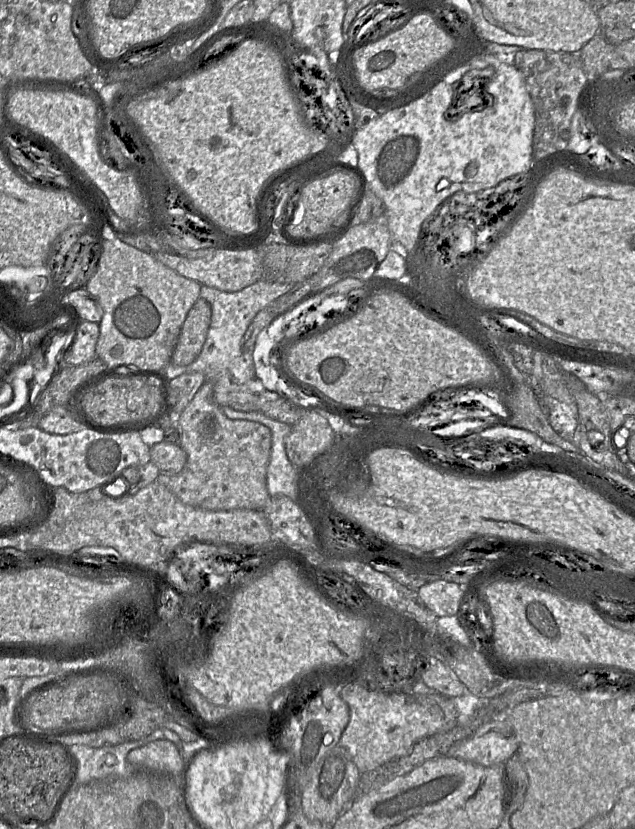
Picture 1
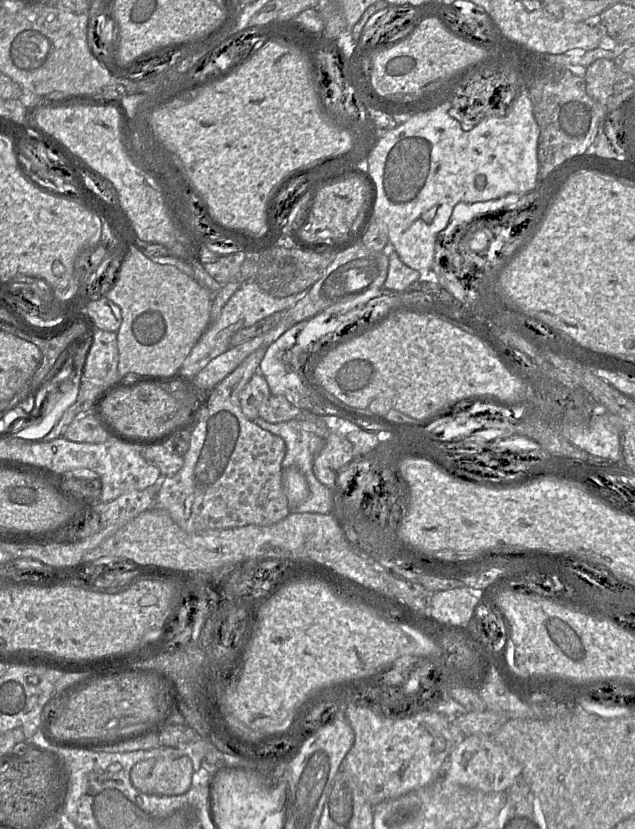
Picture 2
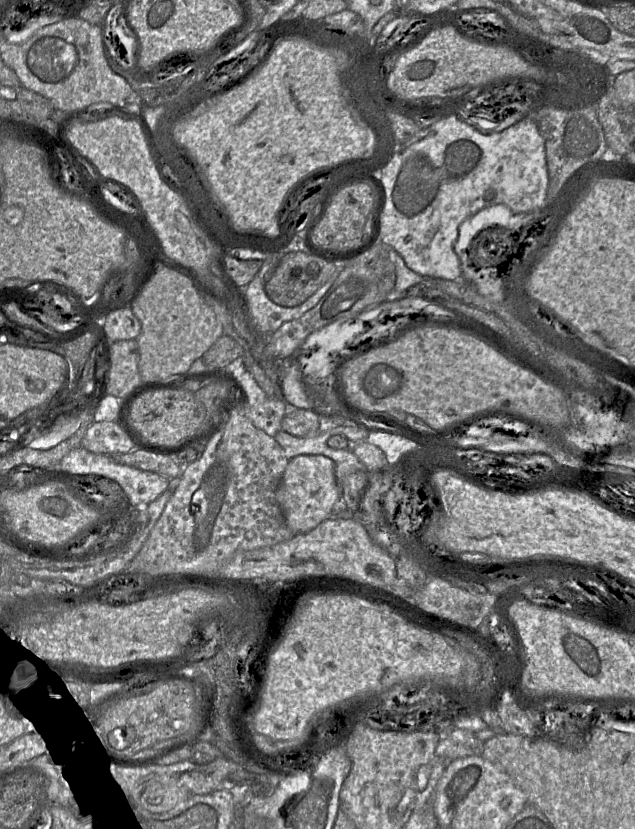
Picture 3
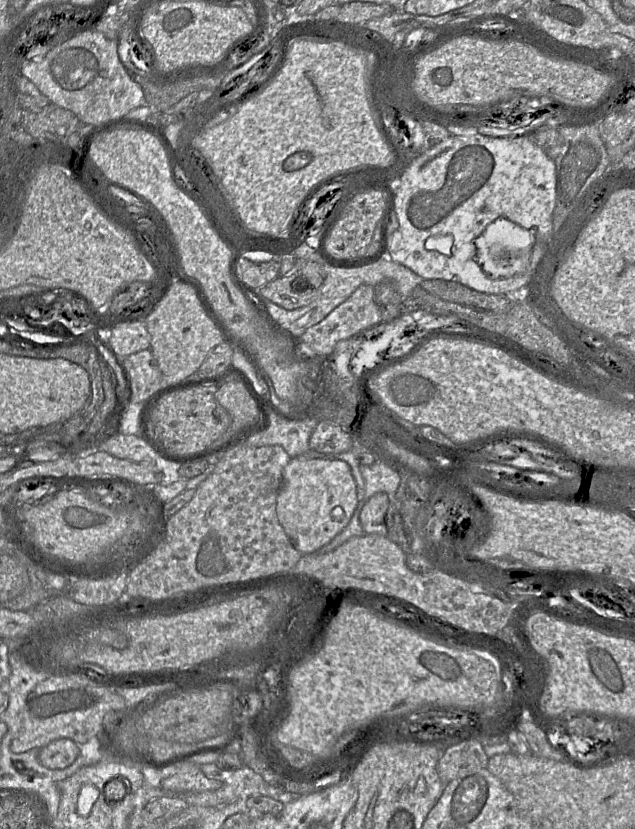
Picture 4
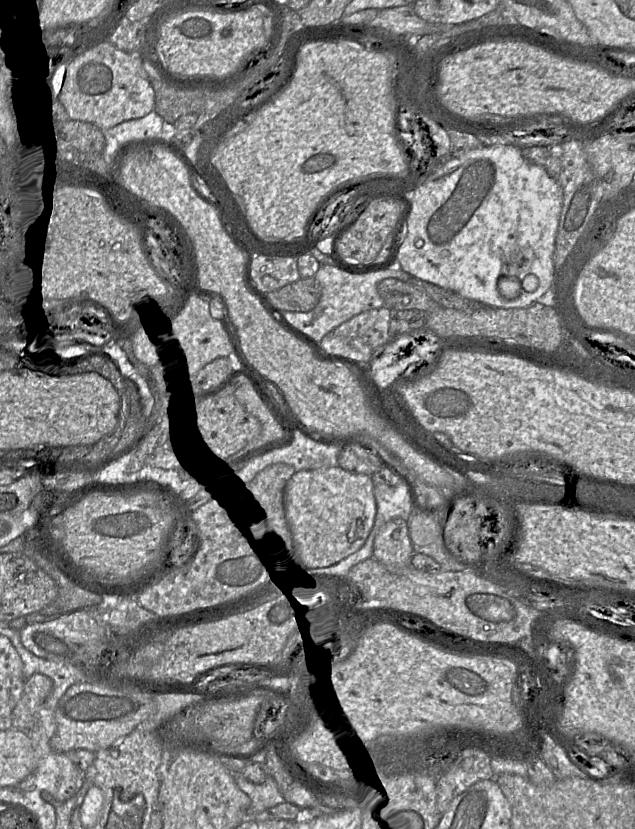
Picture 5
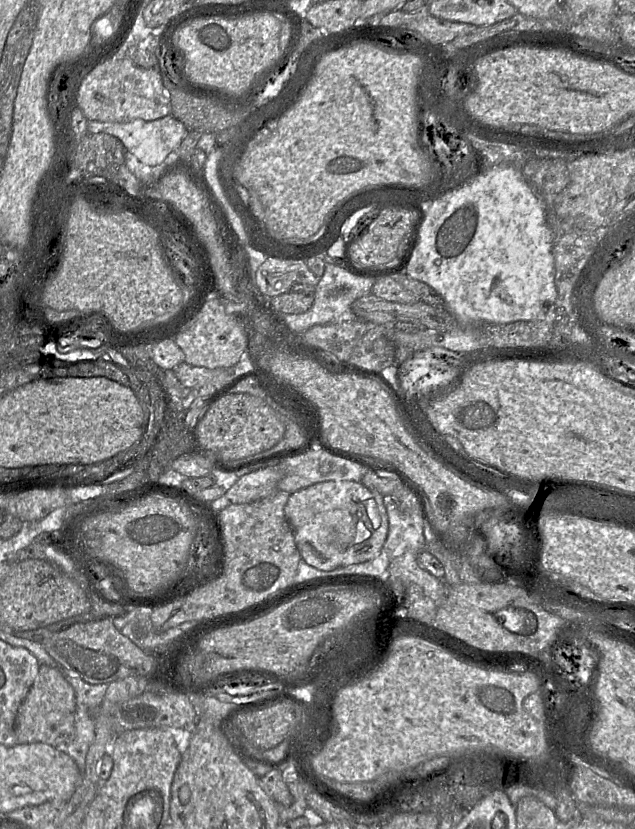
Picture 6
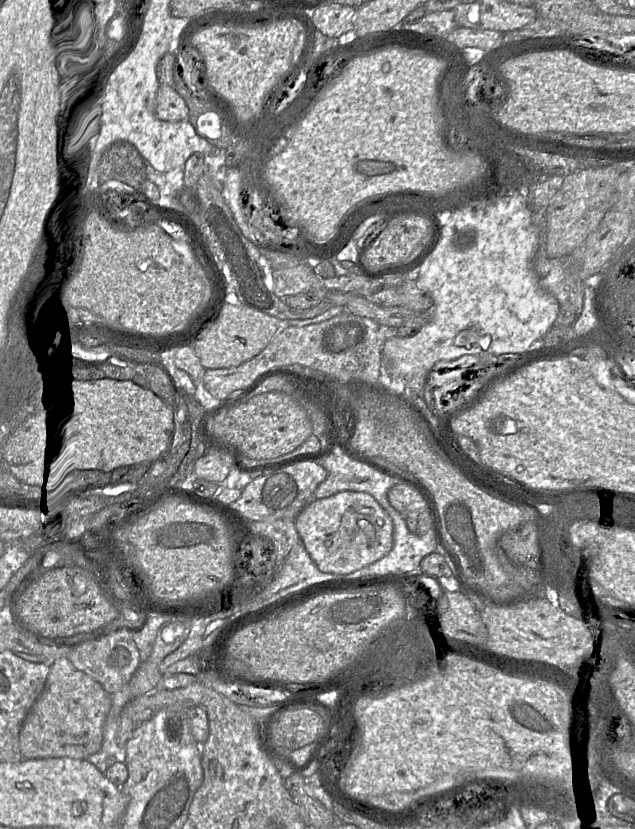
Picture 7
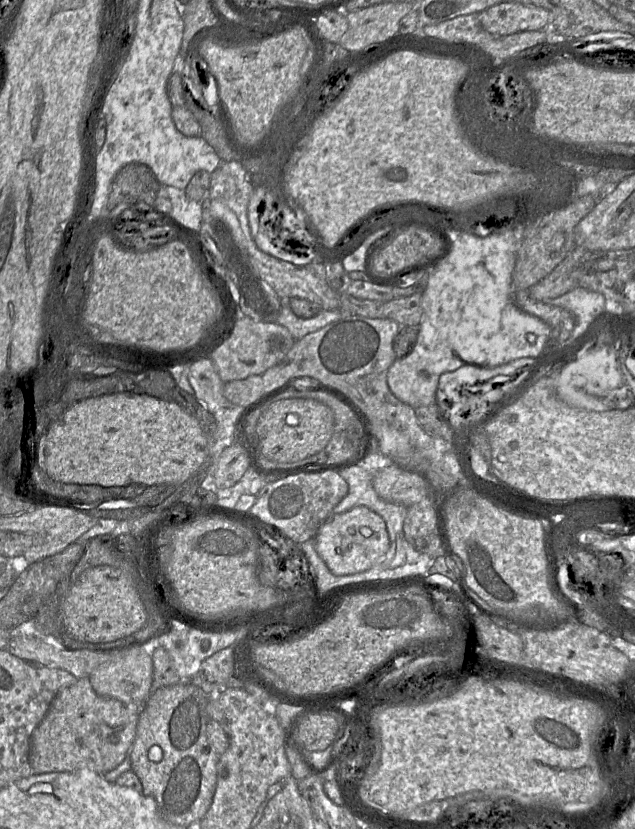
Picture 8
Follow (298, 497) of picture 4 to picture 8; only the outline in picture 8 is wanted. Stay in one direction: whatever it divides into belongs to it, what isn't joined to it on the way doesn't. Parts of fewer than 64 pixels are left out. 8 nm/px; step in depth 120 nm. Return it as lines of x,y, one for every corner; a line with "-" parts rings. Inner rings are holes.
365,506
333,514
318,530
315,547
330,571
337,576
364,572
386,554
390,547
384,519

